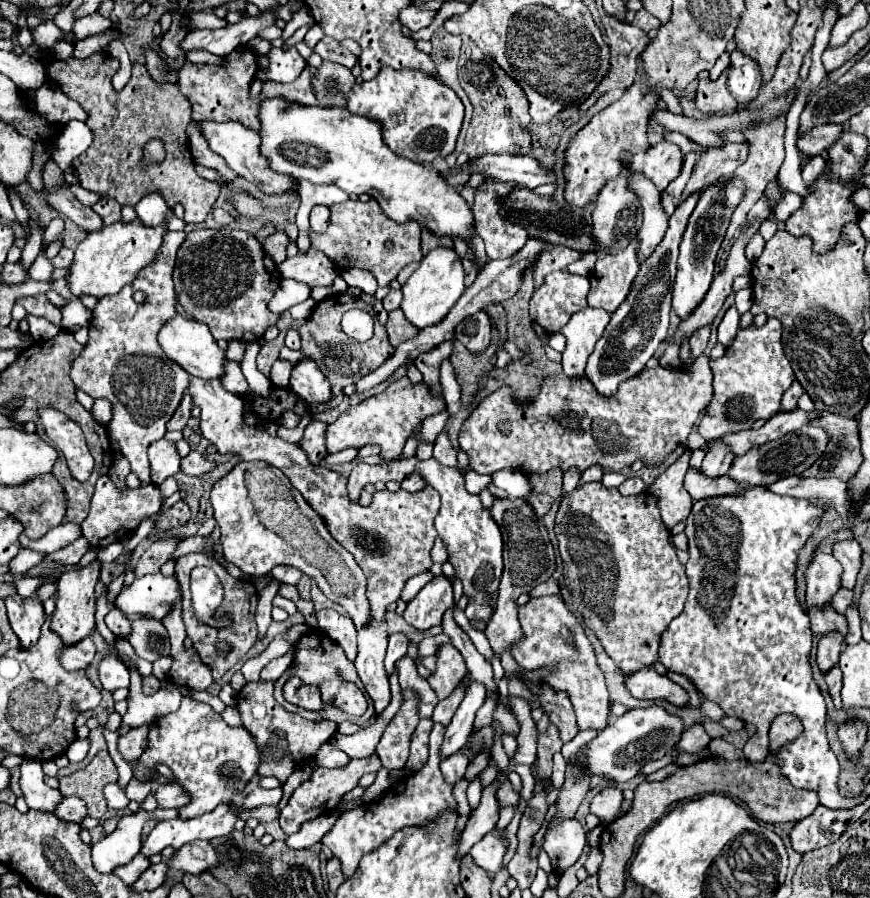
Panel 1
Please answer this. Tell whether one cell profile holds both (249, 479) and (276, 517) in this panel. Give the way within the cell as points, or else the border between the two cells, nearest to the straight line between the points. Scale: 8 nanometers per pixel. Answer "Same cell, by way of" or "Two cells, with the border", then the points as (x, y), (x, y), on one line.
Same cell, by way of (258, 502)

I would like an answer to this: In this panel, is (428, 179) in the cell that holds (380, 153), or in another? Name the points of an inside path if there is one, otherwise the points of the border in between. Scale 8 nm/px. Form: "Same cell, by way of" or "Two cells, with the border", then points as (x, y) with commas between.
Same cell, by way of (395, 179)

